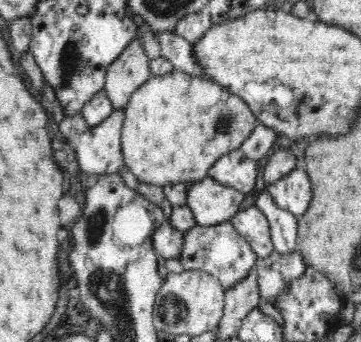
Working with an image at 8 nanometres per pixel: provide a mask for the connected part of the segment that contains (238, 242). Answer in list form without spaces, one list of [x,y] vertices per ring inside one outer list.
[[[231,220],[204,227],[196,224],[188,228],[183,237],[179,260],[184,270],[200,270],[213,275],[225,290],[235,286],[257,265],[258,257],[252,246],[236,231]]]

